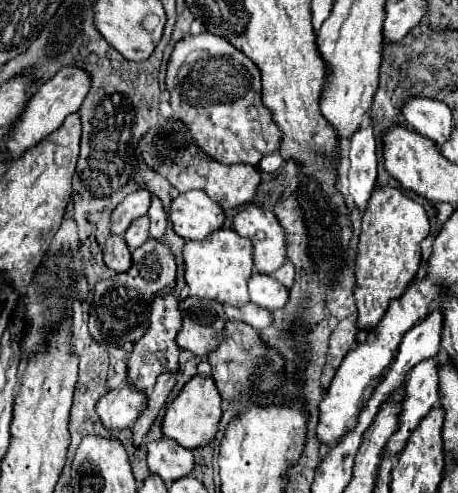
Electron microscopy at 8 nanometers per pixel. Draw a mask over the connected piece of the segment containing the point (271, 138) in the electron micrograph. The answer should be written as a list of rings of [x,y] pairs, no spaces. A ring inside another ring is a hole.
[[[202,32],[198,36],[184,36],[176,42],[172,56],[168,60],[166,70],[166,86],[170,90],[170,104],[174,114],[190,128],[196,144],[216,162],[220,164],[250,164],[258,166],[260,158],[276,152],[282,142],[282,132],[272,120],[272,112],[262,104],[262,82],[258,66],[240,50],[236,50],[230,42],[210,32]]]

